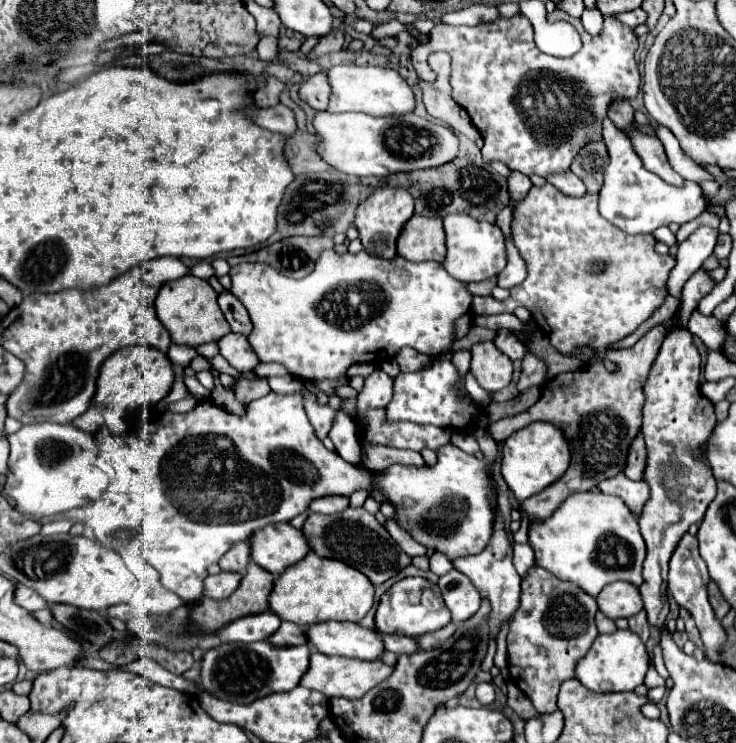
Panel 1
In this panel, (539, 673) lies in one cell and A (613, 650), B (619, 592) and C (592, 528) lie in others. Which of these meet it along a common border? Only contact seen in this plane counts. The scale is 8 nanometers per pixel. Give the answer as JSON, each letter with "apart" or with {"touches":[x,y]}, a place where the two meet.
{"A":{"touches":[584,655]},"B":{"touches":[596,603]},"C":{"touches":[564,581]}}

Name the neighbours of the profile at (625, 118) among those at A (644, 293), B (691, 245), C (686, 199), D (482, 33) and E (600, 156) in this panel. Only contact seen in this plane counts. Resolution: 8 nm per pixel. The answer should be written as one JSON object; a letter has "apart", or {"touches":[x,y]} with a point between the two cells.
{"A":"apart","B":"apart","C":{"touches":[615,125]},"D":{"touches":[614,102]},"E":"apart"}

